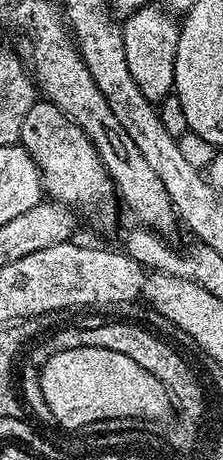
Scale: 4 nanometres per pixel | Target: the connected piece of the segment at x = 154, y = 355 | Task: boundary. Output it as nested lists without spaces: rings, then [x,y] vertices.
[[[100,323],[97,327],[64,327],[61,331],[54,332],[49,339],[43,339],[41,338],[35,344],[37,347],[28,355],[28,363],[33,369],[43,367],[46,361],[50,361],[50,357],[54,357],[54,353],[62,353],[66,349],[78,349],[79,347],[114,349],[114,353],[122,353],[125,357],[138,361],[138,365],[142,365],[146,373],[154,373],[154,377],[162,381],[162,385],[169,393],[175,417],[188,419],[188,423],[192,423],[196,415],[205,418],[204,391],[200,388],[200,383],[196,380],[191,365],[166,340],[159,339],[154,332],[147,331],[146,328],[139,327],[136,323]]]

